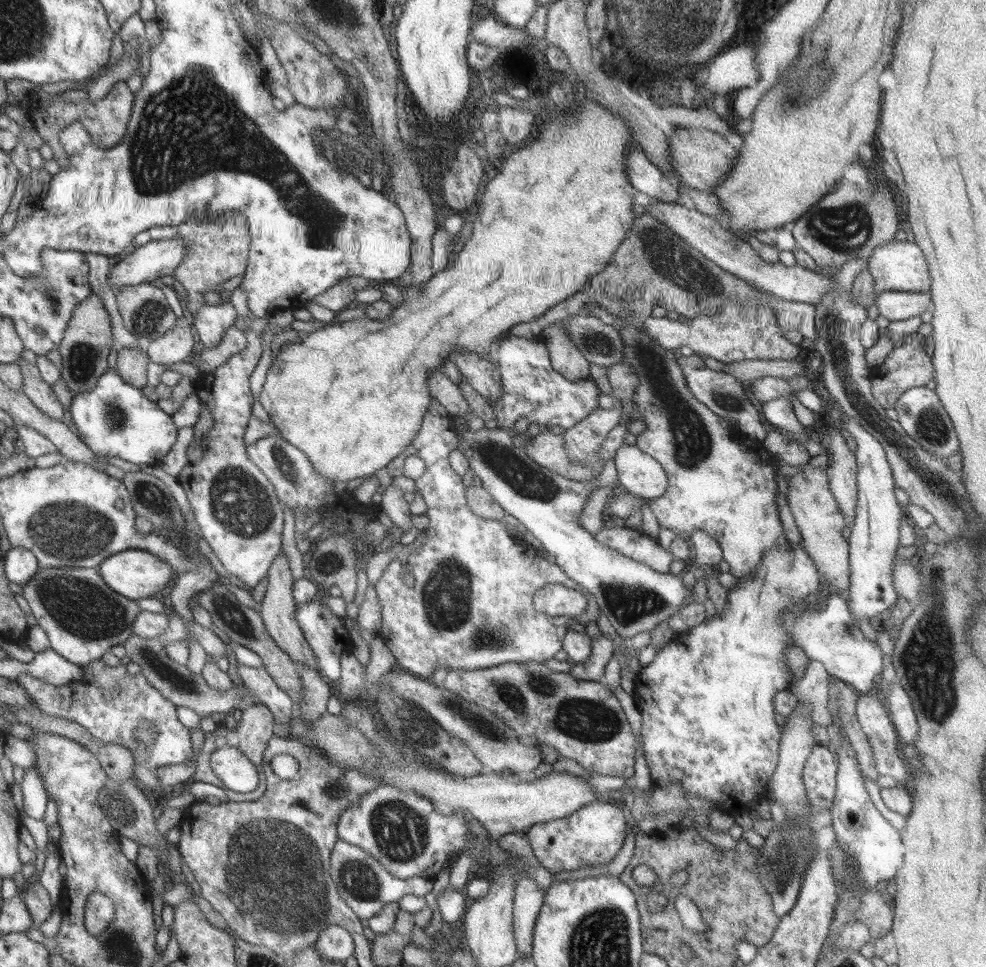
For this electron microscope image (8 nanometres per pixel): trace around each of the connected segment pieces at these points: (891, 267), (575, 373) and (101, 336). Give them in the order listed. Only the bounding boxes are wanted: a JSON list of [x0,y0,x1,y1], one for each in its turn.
[[865,242,931,298],[541,324,591,382],[57,290,113,396]]

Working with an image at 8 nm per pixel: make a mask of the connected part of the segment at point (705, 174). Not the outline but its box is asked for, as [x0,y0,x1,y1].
[669,130,737,194]

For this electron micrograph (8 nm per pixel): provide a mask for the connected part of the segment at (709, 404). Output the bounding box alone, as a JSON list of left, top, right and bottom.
[681,366,767,442]

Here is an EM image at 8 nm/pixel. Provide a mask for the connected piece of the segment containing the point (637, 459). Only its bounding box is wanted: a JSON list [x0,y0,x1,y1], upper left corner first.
[615,446,669,500]

